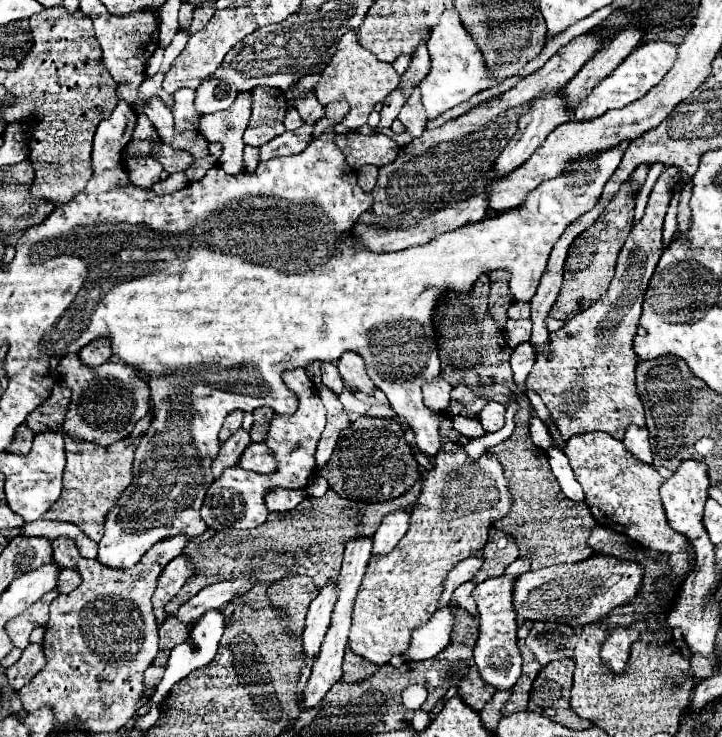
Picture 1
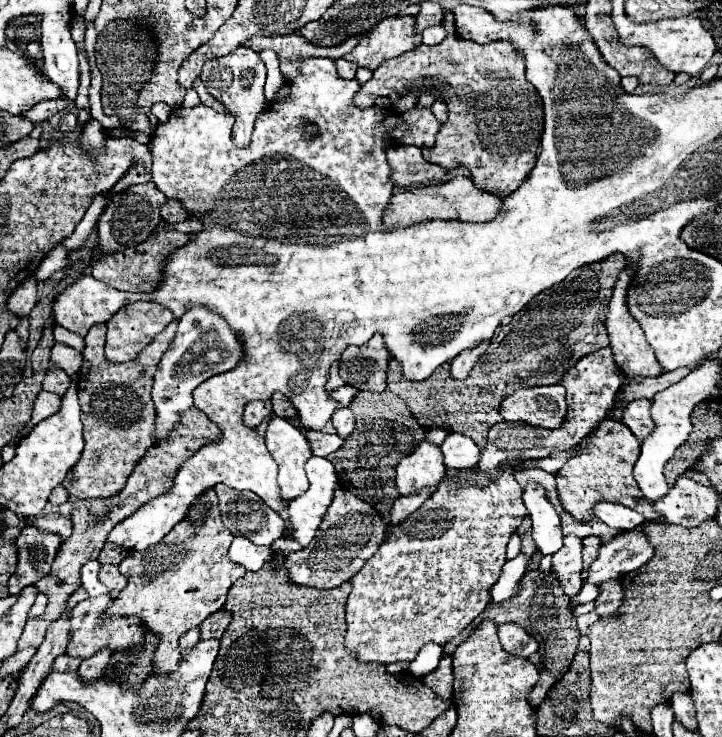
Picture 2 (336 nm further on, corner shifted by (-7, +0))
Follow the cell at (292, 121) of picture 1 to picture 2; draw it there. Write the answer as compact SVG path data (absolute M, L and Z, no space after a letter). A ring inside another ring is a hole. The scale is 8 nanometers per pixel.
M336 59L336 71L342 79L354 79L354 73L356 73L356 65L354 63L346 61L346 59Z

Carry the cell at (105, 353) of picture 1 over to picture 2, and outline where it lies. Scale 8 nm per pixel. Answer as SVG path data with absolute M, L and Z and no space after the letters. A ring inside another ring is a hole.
M136 301L130 305L124 305L106 325L108 325L108 333L106 333L106 345L104 345L104 355L108 361L114 363L126 363L136 359L136 355L148 347L152 343L152 339L164 331L170 323L172 323L174 315L172 311L168 311L162 305L156 303L148 303L148 301Z

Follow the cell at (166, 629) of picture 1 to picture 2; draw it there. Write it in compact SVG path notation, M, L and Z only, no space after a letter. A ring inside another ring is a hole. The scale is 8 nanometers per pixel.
M220 609L216 611L214 615L206 617L202 623L200 623L200 639L220 639L224 629L228 627L230 623L230 615L226 609Z

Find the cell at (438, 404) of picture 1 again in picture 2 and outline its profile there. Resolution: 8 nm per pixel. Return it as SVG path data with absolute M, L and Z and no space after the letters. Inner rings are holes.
M488 341L480 343L478 347L474 347L474 349L470 349L470 351L460 353L460 355L450 363L450 375L452 375L454 379L466 379L466 377L470 375L472 367L474 367L474 363L478 361L478 357L486 351L486 347L488 347Z

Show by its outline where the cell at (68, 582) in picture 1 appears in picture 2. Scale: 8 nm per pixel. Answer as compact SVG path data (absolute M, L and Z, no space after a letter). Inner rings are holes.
M102 565L98 578L102 584L108 586L114 592L122 591L127 585L127 578L124 575L120 575L116 565Z

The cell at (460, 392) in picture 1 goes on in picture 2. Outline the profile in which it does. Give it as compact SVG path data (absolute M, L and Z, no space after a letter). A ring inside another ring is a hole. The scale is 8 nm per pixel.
M618 253L592 265L582 265L560 285L536 295L524 309L512 315L510 325L500 325L496 329L488 349L480 355L468 379L456 381L449 373L450 364L445 363L426 381L406 381L400 363L390 359L386 381L388 391L406 401L410 413L424 429L440 427L462 433L484 449L488 429L502 421L502 417L498 417L498 407L504 397L524 387L554 385L580 357L608 345L608 335L604 331L604 303L608 303L612 283L624 263L626 257Z

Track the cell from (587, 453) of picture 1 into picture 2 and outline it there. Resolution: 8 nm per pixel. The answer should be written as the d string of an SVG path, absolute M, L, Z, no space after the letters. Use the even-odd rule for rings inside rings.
M604 419L600 427L594 433L594 439L588 449L584 449L578 457L570 459L558 473L556 473L556 485L558 485L558 499L564 505L564 509L574 515L576 519L584 519L592 513L592 507L596 501L606 499L612 503L622 503L634 511L638 511L644 517L650 517L656 523L664 523L662 517L656 513L654 503L648 501L640 487L636 485L632 477L634 463L640 455L640 441L634 437L634 433L620 421Z

